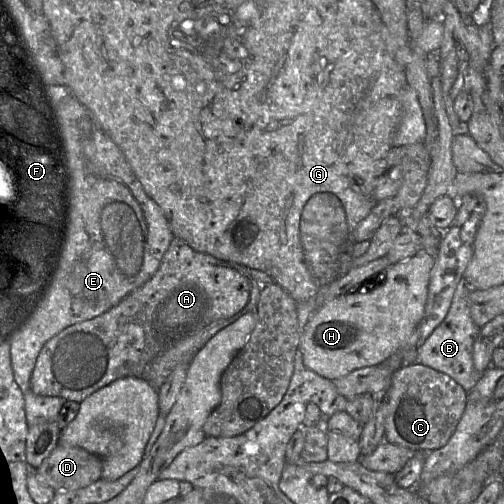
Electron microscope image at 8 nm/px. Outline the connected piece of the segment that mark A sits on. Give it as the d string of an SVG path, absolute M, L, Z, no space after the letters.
M174 237L153 277L126 296L107 312L90 320L76 323L51 338L42 347L30 378L37 395L61 397L81 403L86 397L126 376L139 376L147 363L176 341L204 329L217 320L240 314L251 293L250 268L198 252L185 241Z

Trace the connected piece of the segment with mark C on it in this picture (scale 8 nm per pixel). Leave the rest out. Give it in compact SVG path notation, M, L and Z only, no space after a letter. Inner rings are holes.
M414 363L393 374L385 403L385 441L429 453L444 446L455 431L466 408L467 392L448 375Z

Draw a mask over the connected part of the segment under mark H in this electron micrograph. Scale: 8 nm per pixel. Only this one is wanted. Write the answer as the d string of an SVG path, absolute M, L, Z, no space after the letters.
M422 250L375 274L371 282L366 281L370 286L362 282L355 290L315 311L301 330L299 349L305 367L334 381L356 369L377 365L396 351L412 346L424 315L434 261L434 256Z

